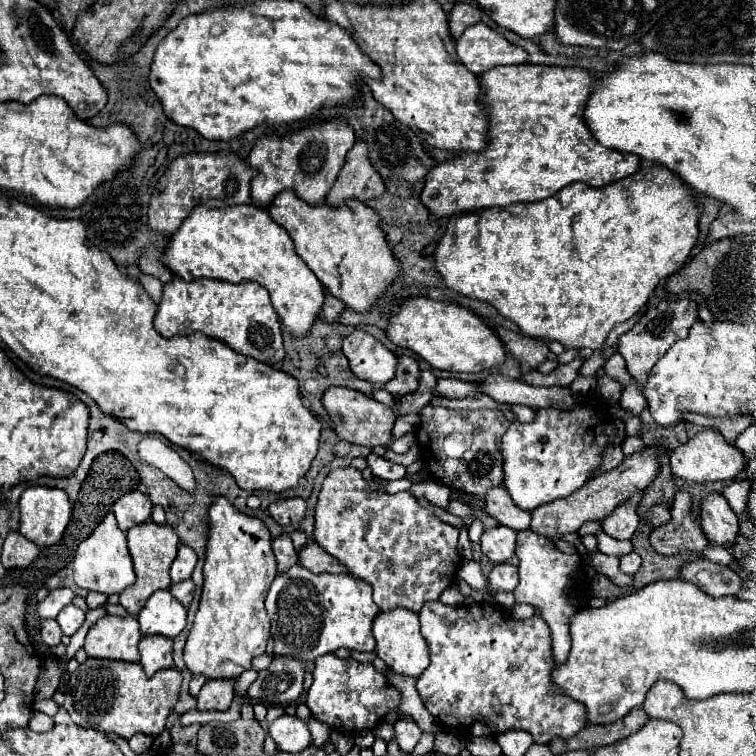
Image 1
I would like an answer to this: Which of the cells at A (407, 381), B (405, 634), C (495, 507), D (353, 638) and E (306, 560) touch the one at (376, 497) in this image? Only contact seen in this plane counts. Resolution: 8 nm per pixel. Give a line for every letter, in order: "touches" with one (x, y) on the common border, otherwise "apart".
A: apart
B: touches (400, 607)
C: apart
D: touches (370, 587)
E: touches (330, 555)

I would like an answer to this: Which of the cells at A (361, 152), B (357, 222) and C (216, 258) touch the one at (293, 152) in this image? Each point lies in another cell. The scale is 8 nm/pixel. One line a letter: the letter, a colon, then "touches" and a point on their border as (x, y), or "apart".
A: touches (340, 169)
B: touches (296, 195)
C: touches (257, 205)

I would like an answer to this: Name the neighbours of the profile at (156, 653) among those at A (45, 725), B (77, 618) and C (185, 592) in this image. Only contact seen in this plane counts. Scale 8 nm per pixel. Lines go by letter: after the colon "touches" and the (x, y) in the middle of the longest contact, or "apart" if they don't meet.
A: apart
B: apart
C: apart

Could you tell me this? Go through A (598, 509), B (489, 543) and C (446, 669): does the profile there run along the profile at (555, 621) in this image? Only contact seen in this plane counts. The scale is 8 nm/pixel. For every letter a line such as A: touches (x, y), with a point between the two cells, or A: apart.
A: touches (540, 534)
B: touches (515, 543)
C: touches (549, 636)

